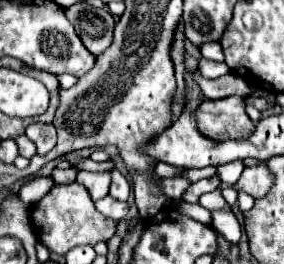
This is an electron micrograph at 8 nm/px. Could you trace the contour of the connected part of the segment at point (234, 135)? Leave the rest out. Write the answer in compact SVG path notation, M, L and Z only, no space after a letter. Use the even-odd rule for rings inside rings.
M241 97L204 101L197 107L199 131L209 139L247 139L255 129L253 121L245 113L245 103Z

